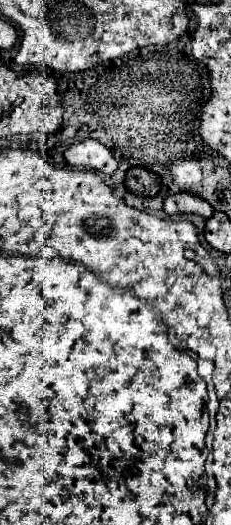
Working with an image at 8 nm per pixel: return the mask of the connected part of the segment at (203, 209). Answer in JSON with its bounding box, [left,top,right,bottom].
[164,191,214,219]

